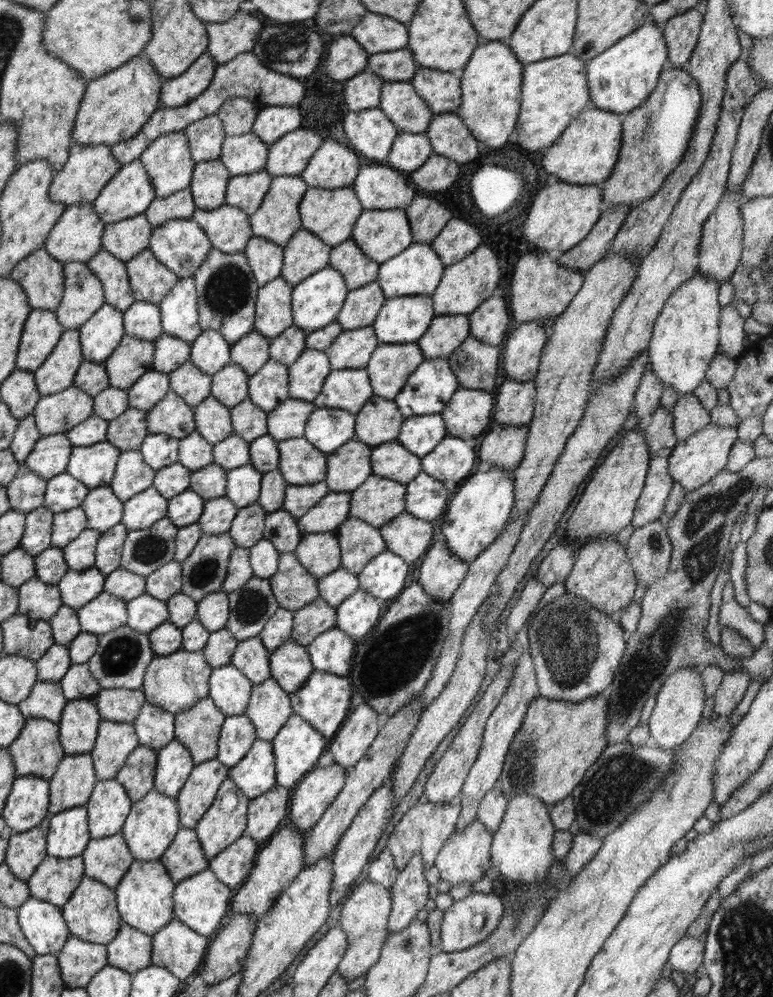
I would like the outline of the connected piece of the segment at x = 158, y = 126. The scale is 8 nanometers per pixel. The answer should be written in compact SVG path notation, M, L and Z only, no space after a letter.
M252 52L237 54L231 61L218 63L215 68L212 82L208 88L199 94L194 100L186 105L178 107L160 106L156 112L144 123L140 132L127 139L126 141L117 142L110 146L112 157L120 163L126 165L136 161L144 154L144 150L152 144L159 136L164 133L183 131L191 122L199 121L210 115L216 115L217 110L229 98L242 97L256 103L259 107L263 106L294 106L298 107L300 100L306 96L304 88L304 79L291 77L282 74L280 71L272 70Z

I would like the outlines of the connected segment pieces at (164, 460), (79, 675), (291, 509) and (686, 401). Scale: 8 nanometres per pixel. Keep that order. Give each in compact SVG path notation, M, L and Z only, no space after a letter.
M148 434L139 451L144 462L157 471L177 461L178 449L178 438L172 438L166 434Z
M86 663L71 664L60 684L67 702L73 699L94 699L102 690Z
M326 481L307 485L288 484L282 508L292 516L300 518L317 505L330 492Z
M692 393L679 394L671 415L673 416L673 429L677 441L688 440L690 436L696 434L697 430L704 428L711 422L709 410L704 408L704 405Z

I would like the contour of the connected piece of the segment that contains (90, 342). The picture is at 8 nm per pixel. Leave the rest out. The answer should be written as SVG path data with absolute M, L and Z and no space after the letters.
M104 303L79 328L83 360L103 363L124 335L123 312Z

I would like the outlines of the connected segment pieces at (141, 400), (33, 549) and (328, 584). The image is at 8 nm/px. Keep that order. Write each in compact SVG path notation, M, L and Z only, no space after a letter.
M150 369L127 389L128 406L149 411L170 389L169 374Z
M44 505L25 513L25 527L19 546L36 556L51 546L53 514Z
M340 566L330 574L318 579L319 597L332 608L336 608L345 598L360 588L356 574Z

